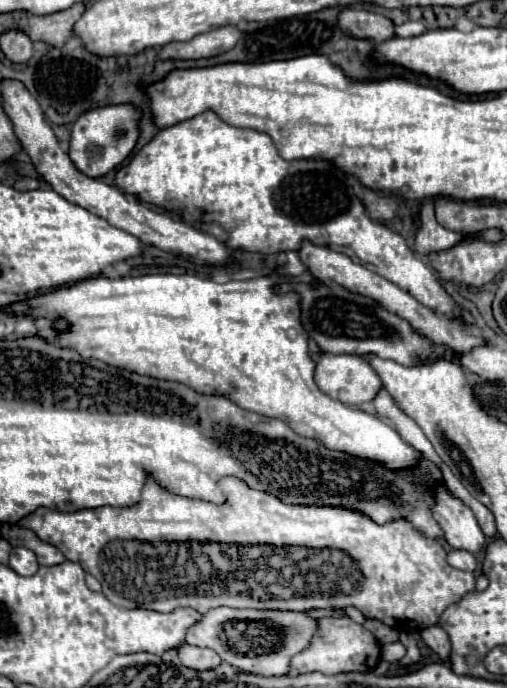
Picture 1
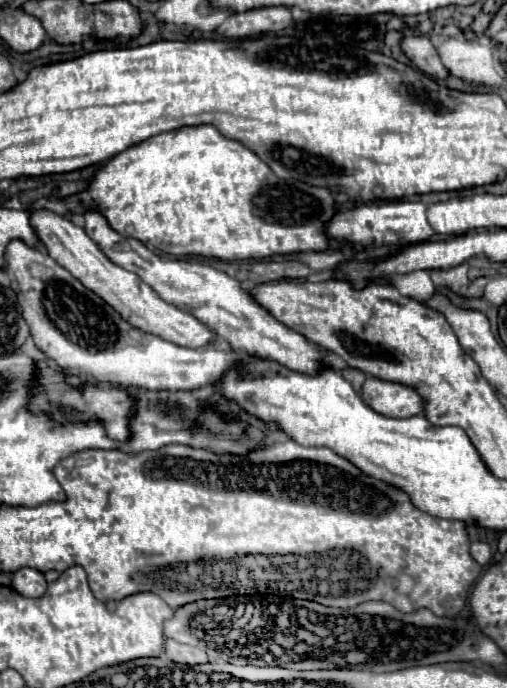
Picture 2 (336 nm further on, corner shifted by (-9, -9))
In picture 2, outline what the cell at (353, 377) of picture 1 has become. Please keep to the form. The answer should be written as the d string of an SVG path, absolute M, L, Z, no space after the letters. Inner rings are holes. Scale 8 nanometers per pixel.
M368 377L362 387L362 399L380 415L390 417L414 417L424 413L422 397L402 383L390 383L384 379Z

